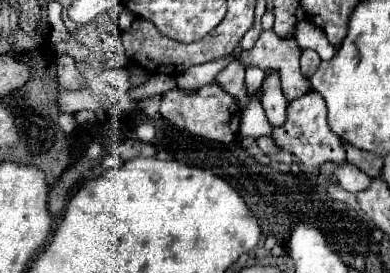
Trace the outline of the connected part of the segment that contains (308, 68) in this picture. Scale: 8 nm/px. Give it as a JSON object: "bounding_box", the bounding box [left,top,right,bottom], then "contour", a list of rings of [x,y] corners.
{"bounding_box":[301,49,321,79],"contour":[[[305,49],[301,53],[301,73],[305,75],[305,79],[309,79],[315,73],[315,69],[319,67],[319,63],[321,63],[321,59],[319,59],[319,55],[315,51]]]}

